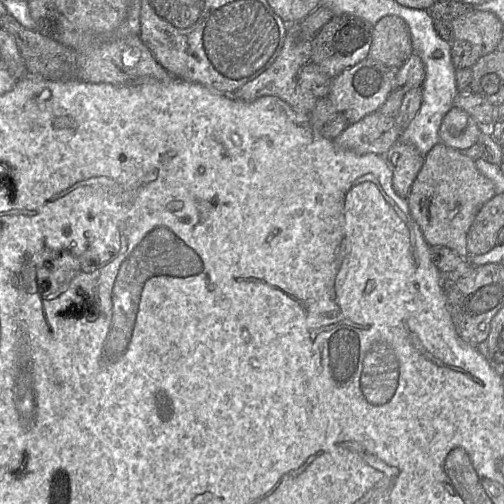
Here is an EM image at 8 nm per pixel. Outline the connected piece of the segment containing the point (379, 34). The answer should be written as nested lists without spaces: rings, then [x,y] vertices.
[[[384,16],[374,25],[368,57],[397,70],[413,54],[410,30],[398,16]]]

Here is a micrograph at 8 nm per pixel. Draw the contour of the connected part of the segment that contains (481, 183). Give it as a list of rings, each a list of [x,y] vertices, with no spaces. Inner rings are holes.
[[[439,142],[426,154],[407,201],[412,218],[430,246],[445,246],[467,258],[469,229],[480,208],[495,195],[493,182],[479,171],[475,160]]]

